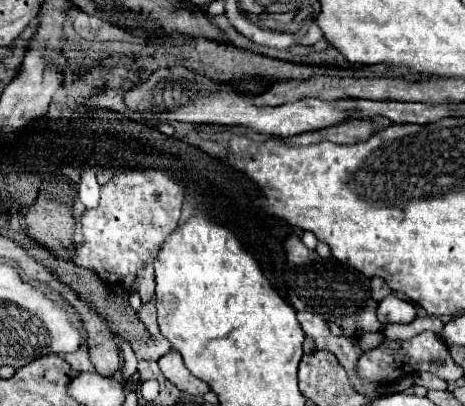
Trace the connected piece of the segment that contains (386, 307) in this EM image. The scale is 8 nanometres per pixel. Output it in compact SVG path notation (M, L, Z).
M391 294L379 302L377 318L381 324L409 324L417 318L417 310L409 300L401 300Z

